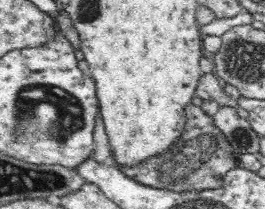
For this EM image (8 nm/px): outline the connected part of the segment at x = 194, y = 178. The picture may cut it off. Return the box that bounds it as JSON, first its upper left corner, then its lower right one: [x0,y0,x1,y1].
[115,103,237,192]

